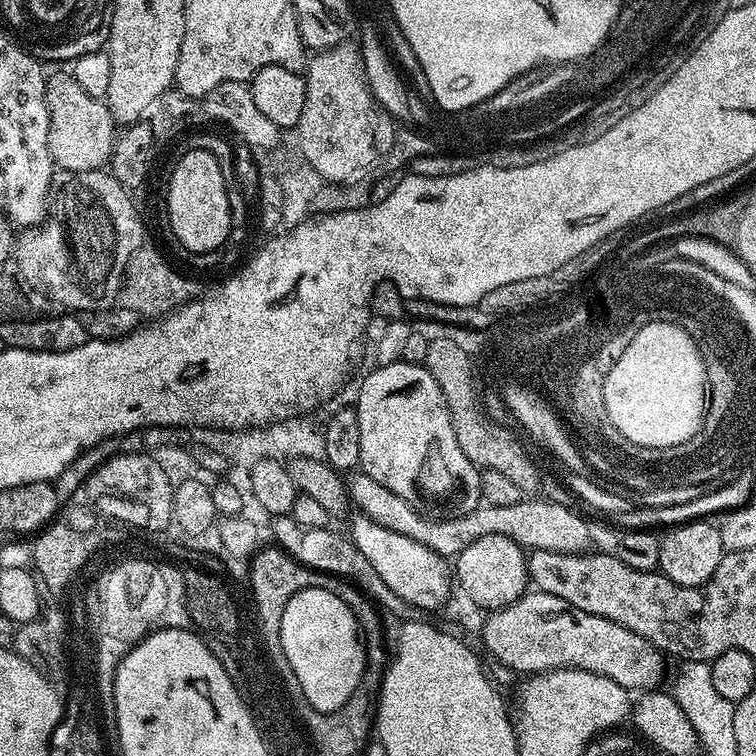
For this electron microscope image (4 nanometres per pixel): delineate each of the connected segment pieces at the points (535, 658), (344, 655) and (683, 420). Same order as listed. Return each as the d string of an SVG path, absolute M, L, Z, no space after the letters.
M525 591L510 606L489 611L483 638L489 654L498 663L523 674L577 668L602 674L629 690L655 689L664 676L665 657L642 634L634 634L634 630L610 622L610 618L586 614L586 610L578 610L570 602L545 592Z
M298 590L282 610L282 650L306 700L316 710L337 712L364 676L364 642L350 606L330 590Z
M650 322L618 358L605 379L605 402L610 421L629 442L649 448L672 447L700 430L708 402L708 376L700 372L700 356L680 328Z

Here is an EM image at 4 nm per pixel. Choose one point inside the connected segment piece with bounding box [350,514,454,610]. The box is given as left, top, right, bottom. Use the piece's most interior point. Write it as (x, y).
(419, 575)

